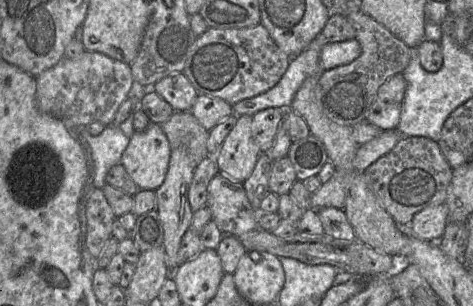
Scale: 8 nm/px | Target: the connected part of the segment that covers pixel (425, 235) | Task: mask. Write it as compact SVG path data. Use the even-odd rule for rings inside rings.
M446 203L428 207L414 216L408 233L420 240L438 243L444 234L448 214Z

